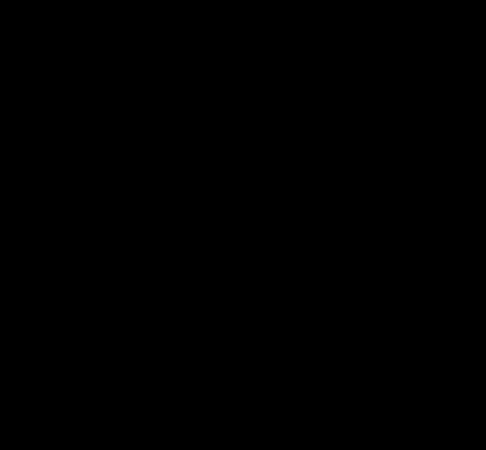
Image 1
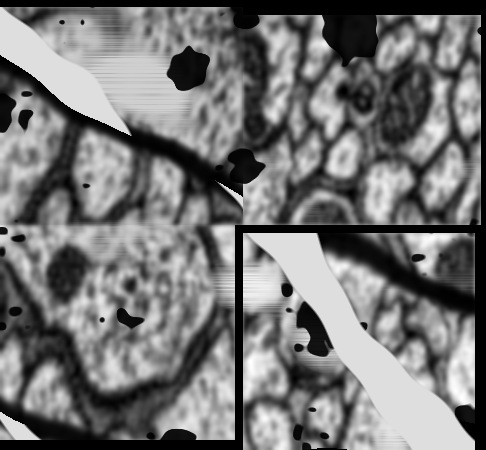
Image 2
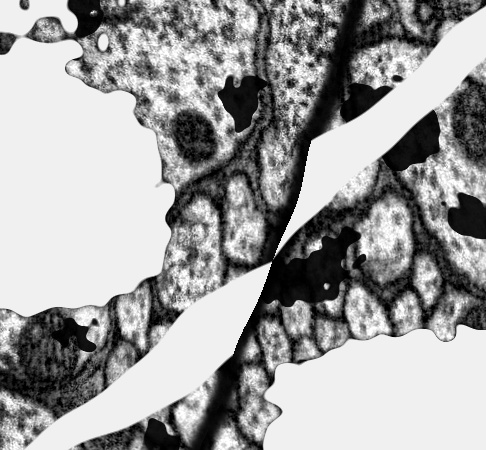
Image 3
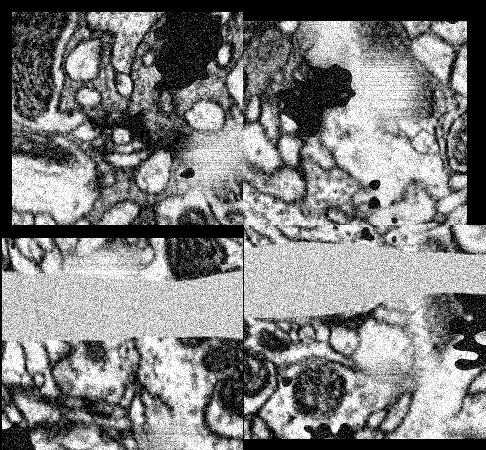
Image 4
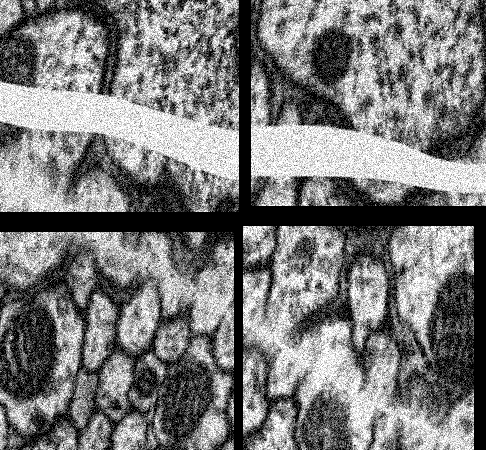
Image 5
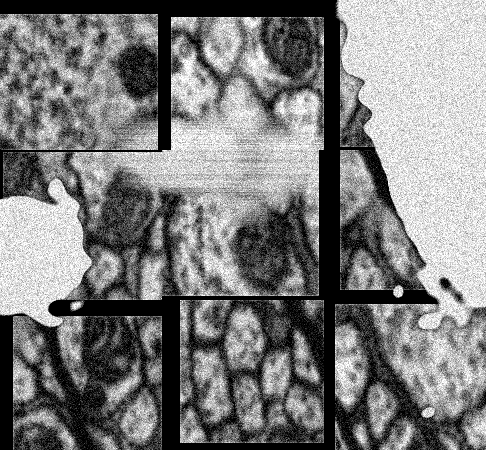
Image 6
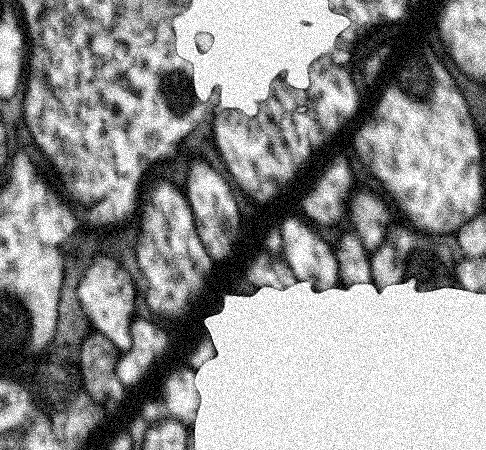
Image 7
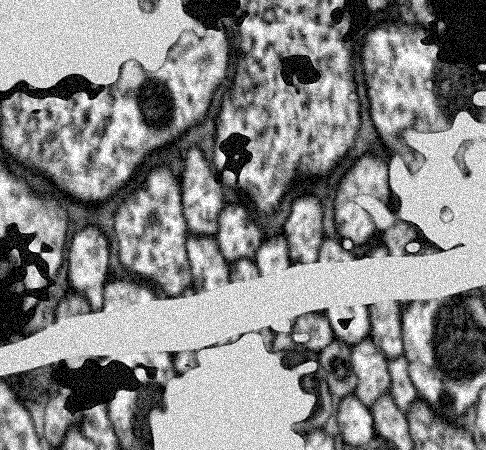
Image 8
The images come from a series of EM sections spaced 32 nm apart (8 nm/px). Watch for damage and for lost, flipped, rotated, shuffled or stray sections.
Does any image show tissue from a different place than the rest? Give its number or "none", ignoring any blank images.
4

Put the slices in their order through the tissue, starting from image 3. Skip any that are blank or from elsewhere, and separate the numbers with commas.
3, 5, 8, 6, 2, 7

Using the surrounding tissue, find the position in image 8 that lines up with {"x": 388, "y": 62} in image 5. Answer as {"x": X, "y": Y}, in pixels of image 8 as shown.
{"x": 98, "y": 108}

